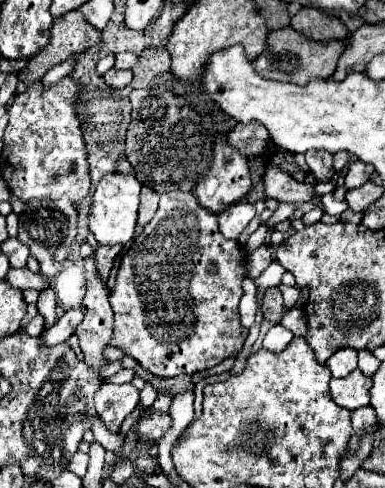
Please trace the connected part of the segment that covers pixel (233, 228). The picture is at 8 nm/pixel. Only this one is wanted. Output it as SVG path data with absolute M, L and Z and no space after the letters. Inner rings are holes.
M237 202L231 204L229 208L225 208L219 214L219 230L225 238L229 240L237 240L241 236L241 232L245 230L245 226L253 220L255 216L255 206L249 202Z

